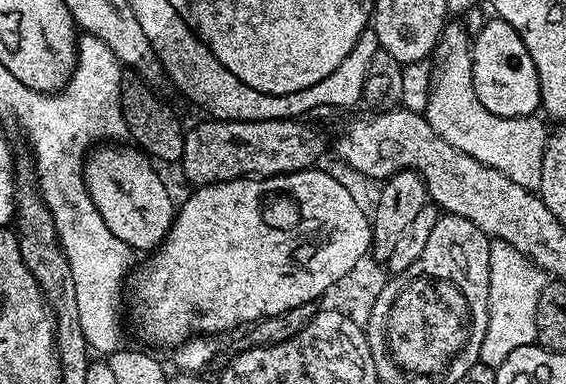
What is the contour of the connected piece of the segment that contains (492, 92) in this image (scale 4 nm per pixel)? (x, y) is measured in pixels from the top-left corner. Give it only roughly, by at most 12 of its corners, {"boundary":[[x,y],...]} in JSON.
{"boundary":[[491,18],[471,43],[494,115],[529,117],[539,78],[523,38]]}

